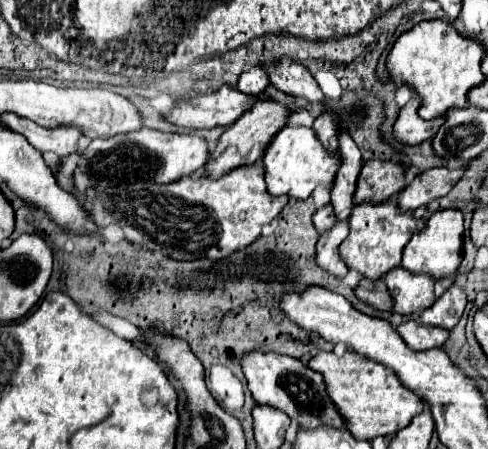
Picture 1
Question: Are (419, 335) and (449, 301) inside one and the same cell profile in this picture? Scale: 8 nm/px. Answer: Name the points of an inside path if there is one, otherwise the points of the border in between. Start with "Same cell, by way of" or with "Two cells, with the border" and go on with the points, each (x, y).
Two cells, with the border (417, 318), (423, 325), (437, 326), (438, 328), (445, 328), (449, 331)

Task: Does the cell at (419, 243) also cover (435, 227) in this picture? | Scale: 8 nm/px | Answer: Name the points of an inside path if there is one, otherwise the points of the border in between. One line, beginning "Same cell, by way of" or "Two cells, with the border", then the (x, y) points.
Same cell, by way of (431, 238)

